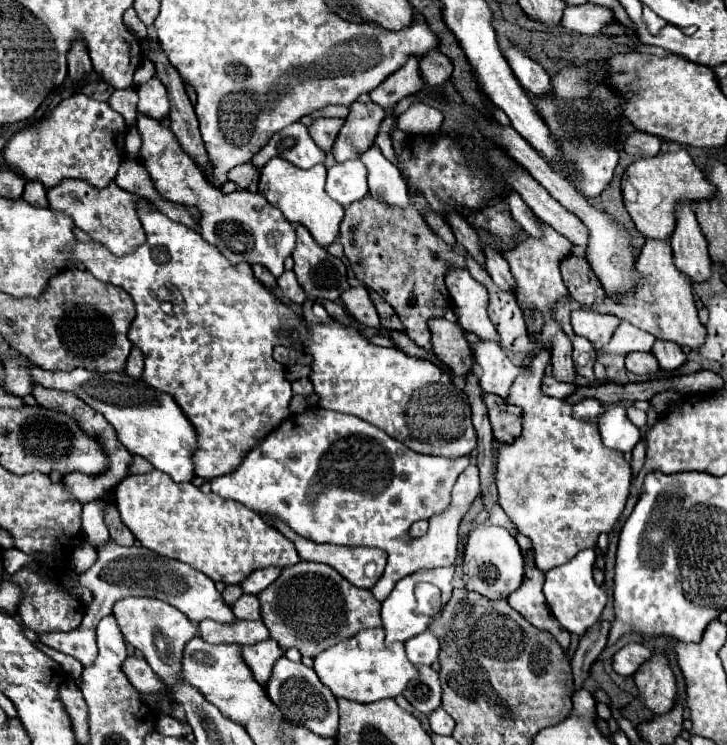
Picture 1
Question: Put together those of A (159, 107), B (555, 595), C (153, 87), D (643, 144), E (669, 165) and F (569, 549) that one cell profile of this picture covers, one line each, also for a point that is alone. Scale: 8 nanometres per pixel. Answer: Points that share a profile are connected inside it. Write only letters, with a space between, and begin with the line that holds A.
A C
B
D
E
F

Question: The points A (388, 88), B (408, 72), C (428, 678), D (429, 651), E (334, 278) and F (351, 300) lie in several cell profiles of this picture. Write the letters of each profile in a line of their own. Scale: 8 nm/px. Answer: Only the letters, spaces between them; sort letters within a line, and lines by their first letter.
A B
C
D
E
F

